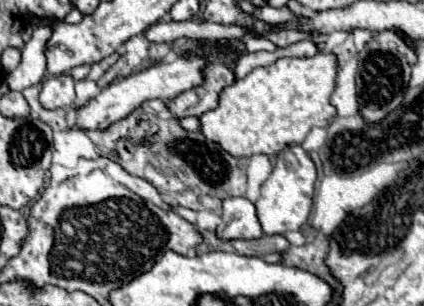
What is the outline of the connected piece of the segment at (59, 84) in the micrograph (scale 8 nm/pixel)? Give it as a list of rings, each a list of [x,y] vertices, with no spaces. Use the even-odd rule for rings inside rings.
[[[57,76],[57,78],[47,78],[41,92],[39,92],[39,102],[47,110],[57,110],[57,108],[69,108],[75,102],[75,90],[73,90],[73,78],[71,76]]]

